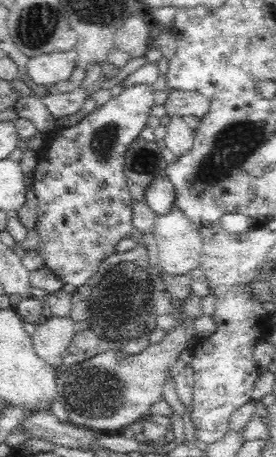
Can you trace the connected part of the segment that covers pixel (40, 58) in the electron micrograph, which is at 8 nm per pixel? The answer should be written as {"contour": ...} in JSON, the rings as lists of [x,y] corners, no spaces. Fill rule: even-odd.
{"contour":[[[74,50],[51,52],[28,57],[27,77],[37,85],[50,85],[69,79],[70,73],[77,68],[77,54]]]}

